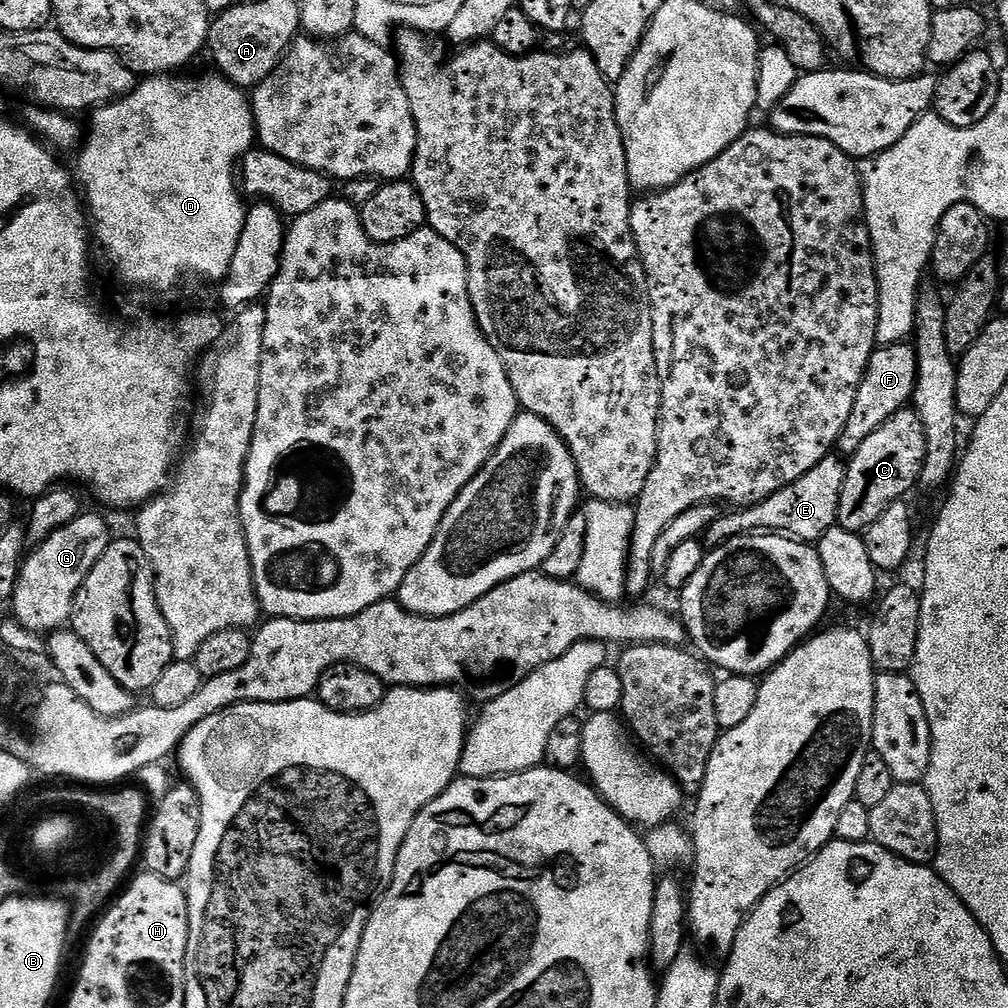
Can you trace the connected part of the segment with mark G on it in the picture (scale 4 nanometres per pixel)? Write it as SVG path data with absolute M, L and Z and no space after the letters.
M85 511L78 518L74 518L74 522L62 526L62 530L56 530L50 538L41 541L33 553L31 551L25 555L24 565L20 567L20 577L10 605L11 611L16 611L13 612L15 620L22 626L26 626L26 630L31 632L51 634L61 631L71 621L72 611L76 608L76 595L80 593L80 587L86 582L90 570L94 570L98 558L106 554L113 539L114 533L108 529L107 522L96 512Z

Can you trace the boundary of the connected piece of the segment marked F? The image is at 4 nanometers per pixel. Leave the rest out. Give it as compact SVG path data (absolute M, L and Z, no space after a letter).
M901 342L898 344L882 344L875 350L866 366L866 374L862 378L862 386L858 386L858 398L854 398L854 410L850 412L850 422L846 422L846 430L840 435L839 451L845 457L851 458L894 414L909 407L912 395L916 389L918 378L918 354L915 343Z

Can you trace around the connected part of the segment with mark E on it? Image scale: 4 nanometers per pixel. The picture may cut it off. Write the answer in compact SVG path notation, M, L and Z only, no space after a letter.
M830 454L822 458L822 462L818 462L818 466L810 470L810 474L802 474L798 482L790 482L790 486L780 488L774 494L770 494L770 498L757 504L728 510L732 512L726 513L725 516L724 513L717 515L706 533L707 543L719 546L736 536L753 534L787 534L794 540L819 542L826 530L837 527L842 488L847 474L847 463L839 455Z

